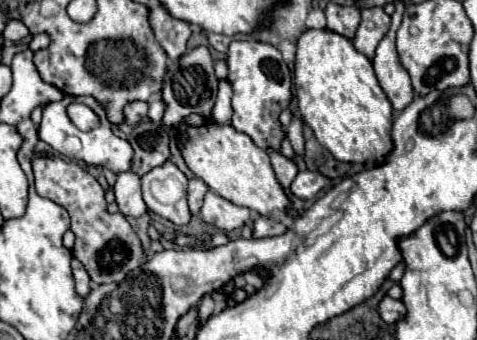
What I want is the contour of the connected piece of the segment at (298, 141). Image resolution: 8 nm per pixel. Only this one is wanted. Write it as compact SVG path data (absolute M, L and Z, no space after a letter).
M295 117L295 119L291 121L291 125L287 127L287 137L289 137L295 153L297 153L299 157L303 157L303 153L305 153L305 139L303 139L303 123L301 123L301 119Z

